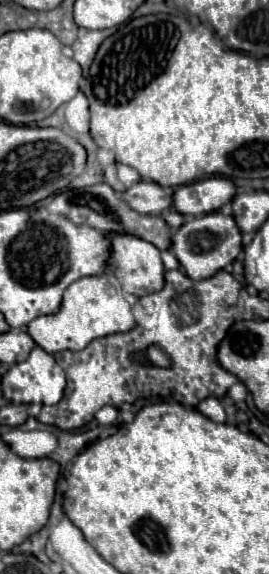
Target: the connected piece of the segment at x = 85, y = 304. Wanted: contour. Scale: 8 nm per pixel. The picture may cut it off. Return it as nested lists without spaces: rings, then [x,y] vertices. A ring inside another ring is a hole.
[[[102,273],[74,281],[64,293],[60,311],[56,315],[44,315],[30,321],[28,333],[34,339],[34,343],[40,345],[44,351],[56,353],[64,349],[82,351],[92,339],[106,337],[112,333],[124,333],[130,331],[132,327],[134,327],[134,317],[130,305],[124,301],[118,281],[110,273]],[[108,281],[114,281],[114,285]]]

